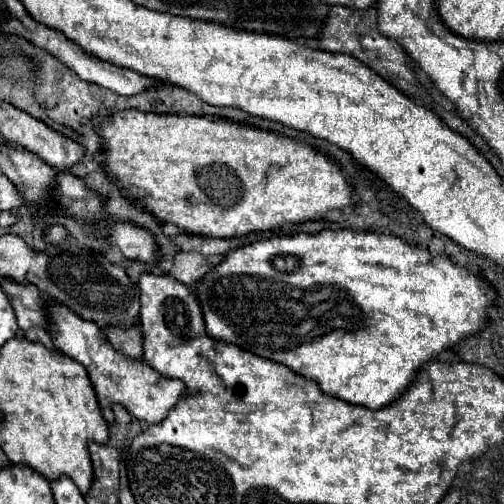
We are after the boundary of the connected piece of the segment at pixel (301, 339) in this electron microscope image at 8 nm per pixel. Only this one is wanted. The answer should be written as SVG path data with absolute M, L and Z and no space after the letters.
M324 229L318 233L294 233L294 235L278 235L270 239L262 239L250 245L242 245L238 249L232 249L224 255L222 263L212 267L200 281L194 285L194 295L200 303L200 309L204 313L204 323L206 331L212 339L224 341L224 343L234 343L258 357L276 361L280 365L286 365L294 373L316 381L322 393L338 397L342 401L354 403L354 405L364 405L370 409L380 409L388 405L388 401L394 401L416 377L418 369L434 359L440 351L454 347L460 339L478 333L486 325L486 309L492 305L492 299L486 297L480 279L460 267L454 265L446 255L432 257L426 249L418 249L402 241L400 237L394 235L384 235L384 233L370 233L370 231L354 231L354 229Z

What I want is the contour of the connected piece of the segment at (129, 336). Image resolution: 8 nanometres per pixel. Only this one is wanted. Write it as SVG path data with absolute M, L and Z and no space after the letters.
M106 327L104 333L116 351L124 353L126 357L142 359L142 333L138 327L130 327L130 329Z

